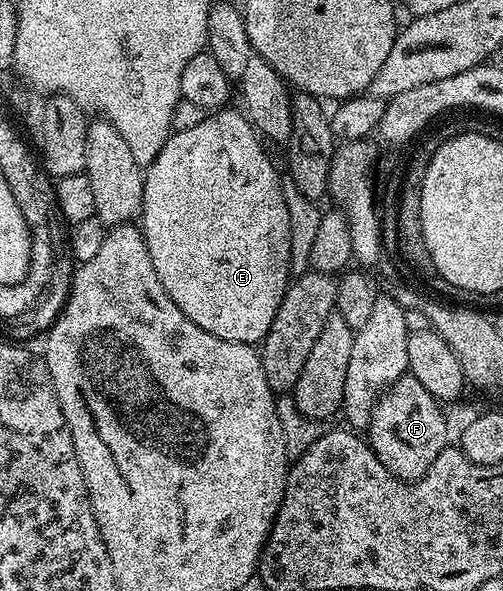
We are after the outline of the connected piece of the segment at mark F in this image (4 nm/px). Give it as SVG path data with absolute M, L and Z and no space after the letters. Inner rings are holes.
M409 373L401 376L375 401L371 414L369 442L375 455L398 479L414 481L422 477L437 461L437 453L448 446L447 419L443 416L440 400L431 396L429 389Z

